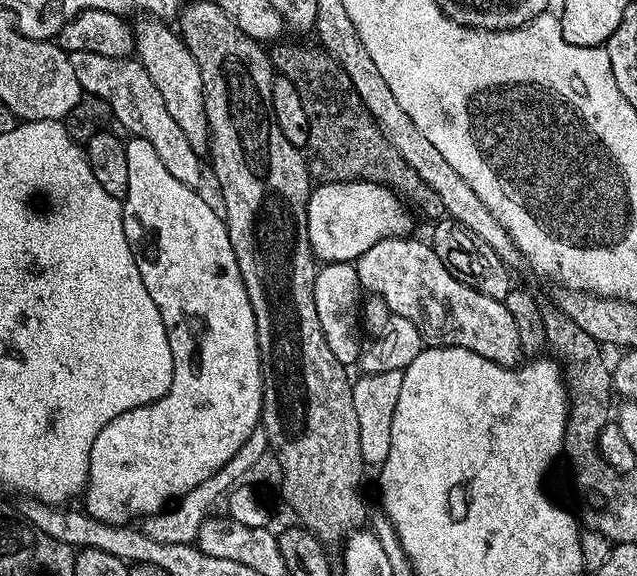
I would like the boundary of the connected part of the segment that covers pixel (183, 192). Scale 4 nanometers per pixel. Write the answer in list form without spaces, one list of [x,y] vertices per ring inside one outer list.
[[[131,137],[126,140],[127,156],[129,157],[129,193],[122,199],[123,204],[123,224],[125,225],[125,237],[135,254],[137,269],[141,269],[141,281],[145,281],[145,289],[149,289],[149,297],[153,297],[153,305],[161,313],[165,321],[165,329],[169,337],[169,349],[173,349],[173,381],[165,393],[155,403],[150,403],[147,407],[138,407],[121,417],[113,417],[101,433],[97,433],[97,441],[93,441],[93,449],[89,453],[89,473],[87,474],[87,504],[85,510],[87,514],[97,521],[106,523],[126,523],[142,520],[148,515],[158,515],[168,505],[174,504],[182,499],[185,493],[192,491],[201,481],[209,481],[217,469],[245,445],[249,433],[253,433],[256,427],[260,426],[263,413],[263,365],[259,361],[259,342],[257,341],[257,321],[253,317],[253,305],[249,305],[249,293],[243,284],[243,278],[237,265],[237,257],[233,245],[229,241],[226,222],[218,210],[215,211],[199,196],[200,192],[193,187],[181,185],[169,169],[165,169],[165,161],[157,157],[157,149],[149,145],[149,141]]]

